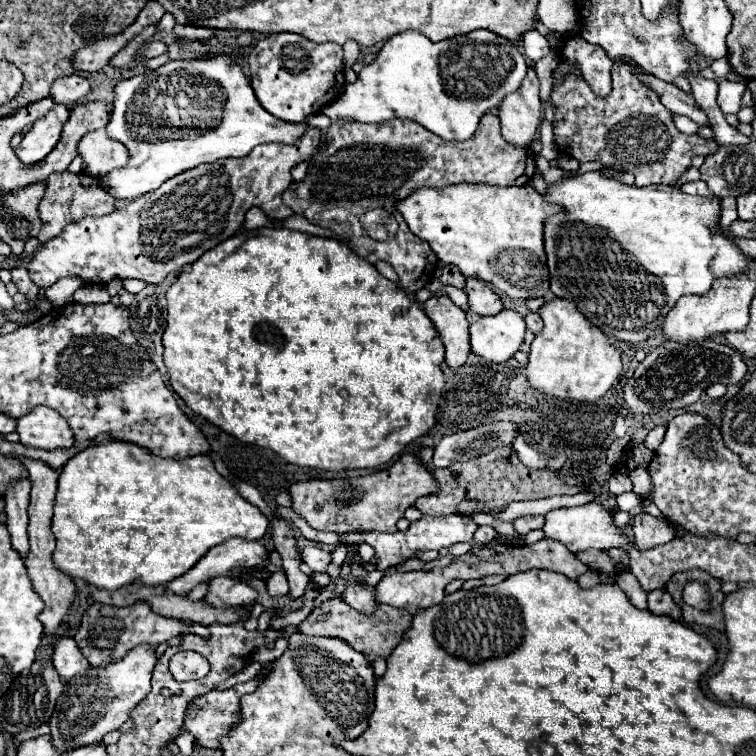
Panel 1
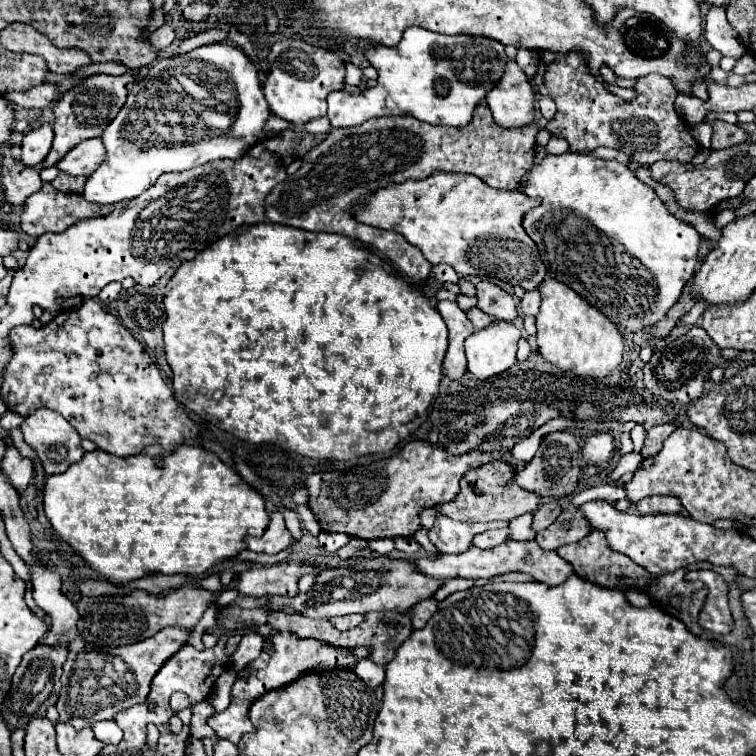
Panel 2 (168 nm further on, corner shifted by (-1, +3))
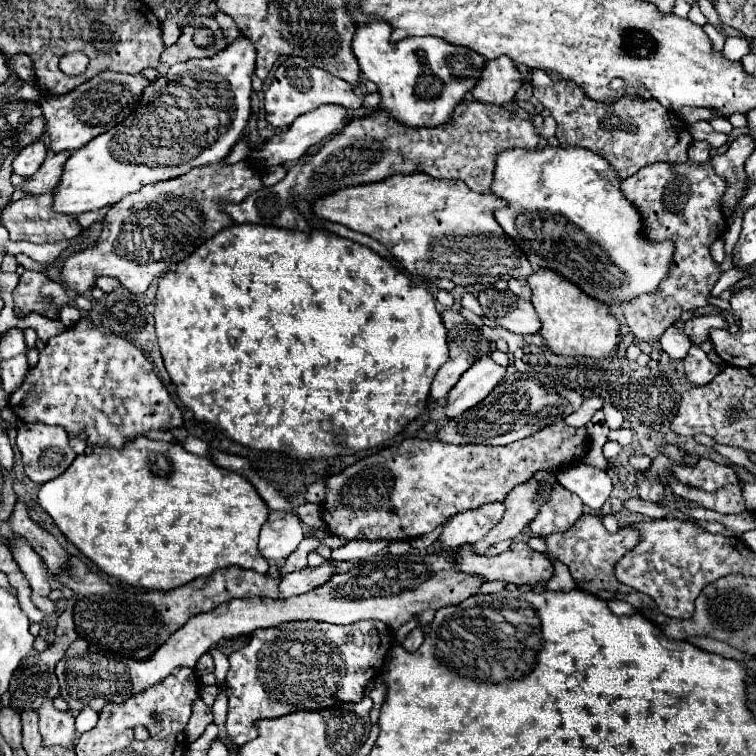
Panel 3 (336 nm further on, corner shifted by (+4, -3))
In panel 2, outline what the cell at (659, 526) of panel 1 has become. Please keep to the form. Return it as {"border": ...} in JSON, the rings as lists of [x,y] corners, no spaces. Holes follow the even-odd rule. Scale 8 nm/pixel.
{"border":[[[657,495],[657,497],[647,497],[637,503],[637,511],[641,515],[681,515],[681,503],[677,497],[669,495]]]}

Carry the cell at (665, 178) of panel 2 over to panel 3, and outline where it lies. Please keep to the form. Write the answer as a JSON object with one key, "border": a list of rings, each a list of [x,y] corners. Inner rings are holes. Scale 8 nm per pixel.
{"border":[[[710,161],[652,163],[620,183],[620,191],[624,191],[624,197],[638,209],[642,217],[642,237],[656,243],[674,243],[672,267],[660,281],[658,289],[648,293],[644,299],[638,295],[622,303],[626,325],[638,339],[656,343],[664,329],[676,323],[684,311],[706,307],[708,295],[720,277],[720,267],[710,257],[710,245],[724,235],[728,225],[720,207],[724,189],[726,183],[712,171]]]}

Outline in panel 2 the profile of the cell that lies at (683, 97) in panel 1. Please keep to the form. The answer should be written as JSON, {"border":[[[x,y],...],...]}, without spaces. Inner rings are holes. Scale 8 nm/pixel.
{"border":[[[705,119],[705,123],[709,123],[713,127],[713,139],[711,139],[713,149],[723,149],[729,145],[737,145],[741,141],[747,141],[747,133],[739,125],[731,125],[721,119],[713,119],[713,121]]]}

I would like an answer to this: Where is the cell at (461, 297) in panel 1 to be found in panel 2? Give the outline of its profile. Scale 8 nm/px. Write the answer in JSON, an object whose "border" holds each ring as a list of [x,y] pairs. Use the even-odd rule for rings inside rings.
{"border":[[[477,307],[465,309],[465,313],[467,313],[467,319],[473,323],[473,327],[475,327],[475,329],[481,329],[481,327],[489,325],[489,321],[493,321],[493,317],[489,317],[489,315],[481,313]]]}

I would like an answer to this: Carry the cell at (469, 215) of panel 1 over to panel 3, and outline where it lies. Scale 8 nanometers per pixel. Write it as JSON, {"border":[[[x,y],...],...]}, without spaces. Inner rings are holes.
{"border":[[[394,173],[384,181],[338,189],[336,193],[330,193],[312,203],[312,211],[318,219],[346,225],[352,231],[366,233],[380,241],[408,273],[422,279],[450,279],[456,285],[494,285],[498,279],[526,279],[534,271],[526,255],[516,247],[516,243],[512,243],[512,239],[508,239],[508,235],[504,235],[502,227],[496,223],[494,209],[498,207],[504,207],[504,199],[492,193],[476,193],[466,187],[464,181],[432,179],[426,173]]]}

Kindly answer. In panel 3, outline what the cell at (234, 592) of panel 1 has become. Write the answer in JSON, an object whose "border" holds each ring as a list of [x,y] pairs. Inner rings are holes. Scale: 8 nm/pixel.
{"border":[[[324,561],[320,567],[306,567],[296,573],[288,573],[282,577],[280,583],[280,593],[282,597],[292,597],[292,595],[302,595],[308,593],[326,581],[332,579],[332,575],[338,573],[338,565],[334,561]]]}

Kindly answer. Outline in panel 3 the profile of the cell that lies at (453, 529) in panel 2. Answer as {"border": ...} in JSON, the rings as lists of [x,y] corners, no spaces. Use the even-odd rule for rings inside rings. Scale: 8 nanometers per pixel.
{"border":[[[488,503],[478,509],[462,511],[460,515],[448,519],[444,523],[444,531],[440,535],[442,549],[458,549],[466,543],[476,543],[482,539],[496,523],[500,523],[506,511],[504,503]]]}

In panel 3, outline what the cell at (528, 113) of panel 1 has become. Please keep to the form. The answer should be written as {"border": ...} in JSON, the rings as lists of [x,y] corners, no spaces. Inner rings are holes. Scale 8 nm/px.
{"border":[[[502,55],[498,59],[484,63],[484,71],[480,75],[480,81],[472,89],[472,95],[482,103],[506,105],[514,99],[520,85],[522,79],[516,63]]]}

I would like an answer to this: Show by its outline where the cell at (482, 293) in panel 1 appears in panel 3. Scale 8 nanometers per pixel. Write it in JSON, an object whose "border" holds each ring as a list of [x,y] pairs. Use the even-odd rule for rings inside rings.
{"border":[[[488,287],[480,291],[478,301],[488,319],[500,323],[500,327],[520,333],[520,335],[534,335],[540,331],[542,323],[528,299],[520,299],[512,291],[498,291]]]}

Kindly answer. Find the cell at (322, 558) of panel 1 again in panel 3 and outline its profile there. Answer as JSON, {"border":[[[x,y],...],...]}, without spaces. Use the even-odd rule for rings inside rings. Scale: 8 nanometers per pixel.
{"border":[[[376,539],[376,541],[350,541],[346,547],[332,551],[332,561],[366,561],[388,547],[390,541]]]}

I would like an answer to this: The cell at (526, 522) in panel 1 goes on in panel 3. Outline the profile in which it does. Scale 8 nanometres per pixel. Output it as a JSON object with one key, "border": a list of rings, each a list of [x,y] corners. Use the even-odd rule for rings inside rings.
{"border":[[[560,483],[552,485],[552,497],[540,507],[534,521],[528,525],[532,535],[546,537],[552,533],[566,531],[584,513],[584,503],[576,493],[566,491]]]}

